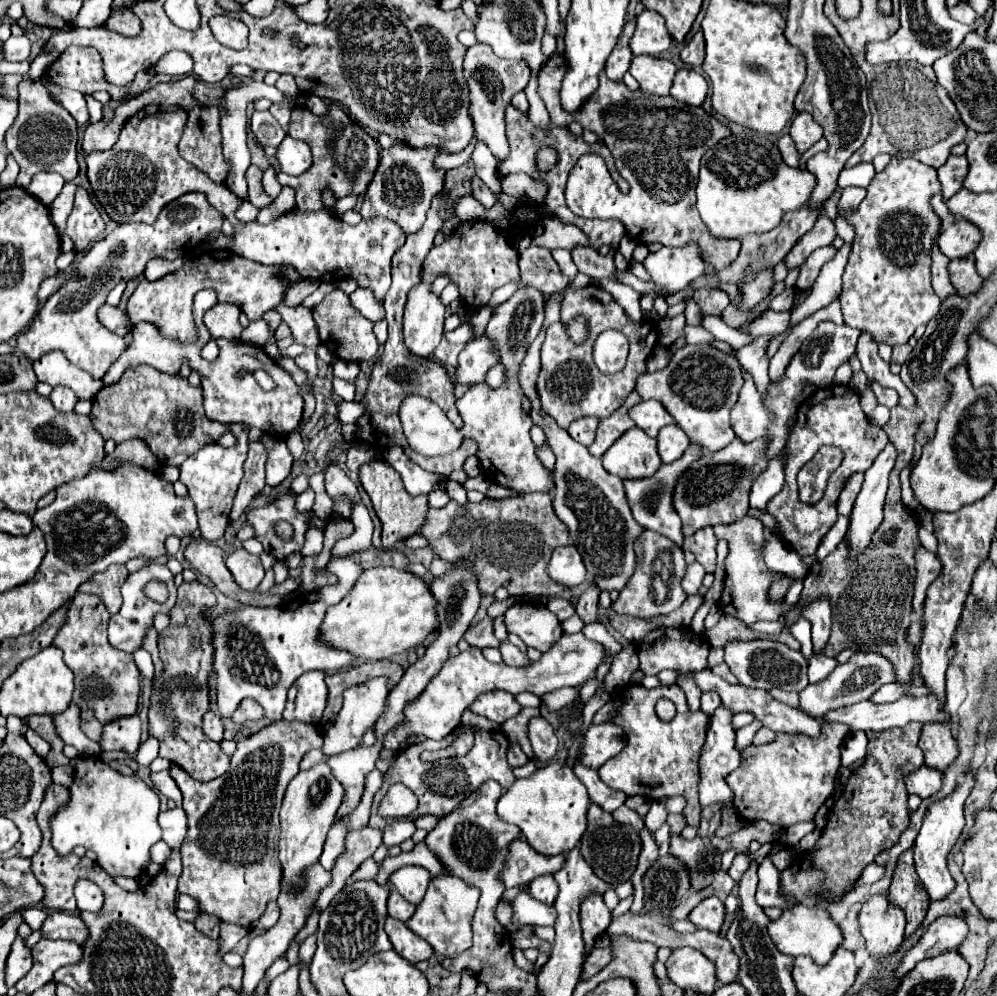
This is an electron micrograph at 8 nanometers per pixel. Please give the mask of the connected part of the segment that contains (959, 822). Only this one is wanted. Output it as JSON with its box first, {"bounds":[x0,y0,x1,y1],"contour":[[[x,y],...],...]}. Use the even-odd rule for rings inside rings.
{"bounds":[914,772,974,900],"contour":[[[968,772],[964,776],[964,780],[960,780],[958,788],[954,794],[950,794],[946,800],[936,802],[928,808],[928,814],[924,818],[924,824],[918,832],[916,844],[914,844],[914,864],[916,864],[916,874],[922,882],[922,886],[928,892],[930,900],[944,900],[954,888],[956,888],[956,880],[952,878],[950,870],[948,870],[948,854],[954,848],[954,844],[960,838],[960,832],[964,828],[964,800],[968,798],[970,790],[974,784],[974,774]]]}

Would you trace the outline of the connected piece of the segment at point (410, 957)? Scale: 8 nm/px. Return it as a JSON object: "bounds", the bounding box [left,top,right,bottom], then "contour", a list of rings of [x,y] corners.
{"bounds":[386,918,434,964],"contour":[[[396,918],[386,920],[386,934],[394,946],[394,950],[406,958],[410,964],[418,964],[422,960],[428,960],[434,952],[426,944],[426,940],[420,940],[420,936],[412,934],[410,928],[404,922],[398,922]]]}

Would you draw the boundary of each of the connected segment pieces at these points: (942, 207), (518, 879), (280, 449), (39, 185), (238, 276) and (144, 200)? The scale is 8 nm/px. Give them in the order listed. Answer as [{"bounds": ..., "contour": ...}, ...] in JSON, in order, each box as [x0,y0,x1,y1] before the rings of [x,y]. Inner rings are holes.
[{"bounds":[930,194,952,220],"contour":[[[941,194],[934,195],[931,198],[930,203],[932,204],[936,214],[938,214],[942,220],[946,220],[946,218],[950,218],[950,216],[952,216],[952,212],[946,208],[946,204],[943,202]]]},{"bounds":[502,840,566,888],"contour":[[[516,840],[512,852],[508,856],[508,864],[502,872],[502,880],[506,888],[530,884],[534,878],[544,874],[556,874],[566,862],[566,856],[540,856],[534,852],[528,842]]]},{"bounds":[260,434,292,486],"contour":[[[262,434],[260,442],[264,444],[266,452],[268,452],[268,460],[266,460],[266,484],[268,486],[278,486],[292,470],[292,454],[286,448],[286,442],[276,440],[274,436]]]},{"bounds":[28,172,66,204],"contour":[[[38,172],[32,178],[32,184],[28,186],[28,192],[34,194],[42,204],[50,204],[62,190],[66,180],[56,172]]]},{"bounds":[126,250,300,344],"contour":[[[212,250],[194,260],[184,262],[184,266],[170,276],[170,284],[168,284],[168,276],[154,280],[154,282],[142,278],[138,288],[134,290],[134,294],[128,300],[126,312],[128,312],[128,318],[132,324],[150,322],[152,326],[158,328],[158,332],[164,338],[178,340],[182,344],[192,344],[192,342],[196,342],[192,302],[194,302],[194,294],[198,290],[202,290],[202,288],[216,290],[220,302],[236,304],[238,308],[242,308],[242,312],[248,316],[248,320],[254,322],[254,320],[262,318],[262,314],[266,310],[272,310],[276,304],[282,302],[286,282],[274,278],[276,272],[282,272],[292,282],[300,280],[300,276],[296,276],[296,272],[288,272],[288,268],[268,268],[264,264],[246,260],[228,250]],[[164,286],[170,296],[164,296]],[[170,288],[174,288],[174,292]]]},{"bounds":[86,106,244,226],"contour":[[[180,106],[152,110],[144,108],[124,124],[118,142],[110,150],[92,152],[86,156],[90,186],[98,202],[114,222],[152,224],[168,202],[180,198],[186,192],[202,192],[208,196],[208,202],[212,206],[224,212],[232,226],[244,226],[244,222],[236,218],[236,210],[240,208],[242,200],[224,184],[212,182],[204,172],[180,158],[178,142],[182,138],[186,120],[188,114]]]}]

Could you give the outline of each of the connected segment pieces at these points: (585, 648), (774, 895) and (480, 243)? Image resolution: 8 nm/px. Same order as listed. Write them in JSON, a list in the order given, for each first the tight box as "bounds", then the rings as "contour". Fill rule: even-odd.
[{"bounds":[384,632,606,750],"contour":[[[582,632],[576,634],[564,634],[548,652],[542,654],[542,658],[534,664],[528,664],[524,668],[512,668],[506,664],[492,664],[482,656],[480,648],[470,648],[466,652],[460,652],[456,656],[450,656],[442,670],[432,678],[428,688],[416,698],[406,710],[406,722],[404,728],[396,728],[386,736],[384,746],[398,750],[398,744],[406,740],[408,734],[422,734],[424,738],[442,740],[450,730],[454,730],[460,724],[462,714],[468,710],[468,704],[472,704],[480,694],[492,692],[492,690],[506,690],[512,694],[520,692],[532,692],[536,696],[544,696],[548,692],[560,690],[564,686],[578,686],[594,676],[596,666],[606,656],[604,648],[588,640]]]},{"bounds":[756,844,796,910],"contour":[[[777,844],[772,848],[770,853],[764,858],[764,862],[758,866],[758,890],[756,890],[756,902],[762,908],[768,906],[778,906],[782,910],[792,908],[796,902],[788,900],[788,896],[782,894],[782,884],[780,884],[780,872],[776,870],[776,866],[772,864],[770,856],[781,849],[786,848],[785,844]]]},{"bounds":[422,220,518,310],"contour":[[[472,220],[464,222],[456,228],[452,234],[452,240],[448,244],[440,244],[440,248],[432,248],[426,256],[426,264],[422,270],[422,280],[424,282],[434,282],[438,274],[446,272],[450,276],[450,282],[456,282],[460,288],[460,296],[464,304],[472,310],[482,308],[488,304],[490,294],[508,284],[508,282],[518,282],[518,250],[512,246],[510,236],[502,234],[496,230],[490,222],[484,220]]]}]

